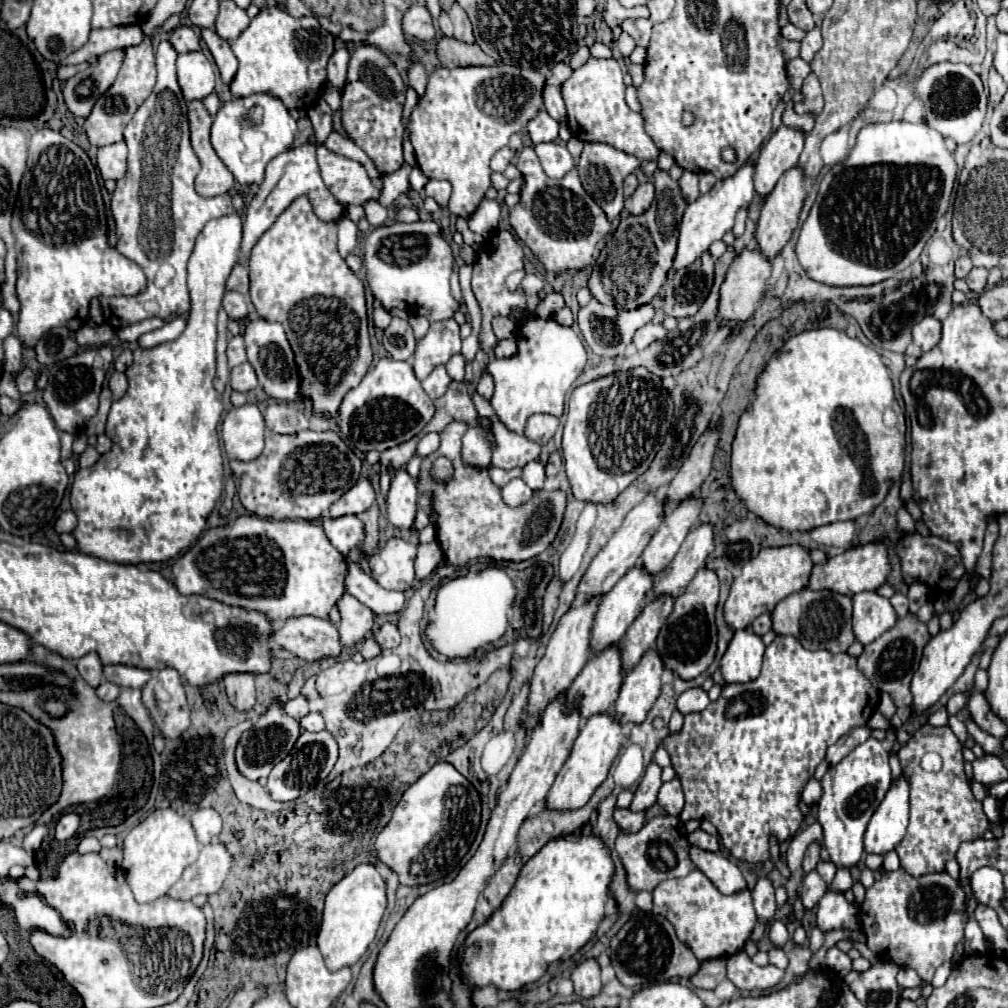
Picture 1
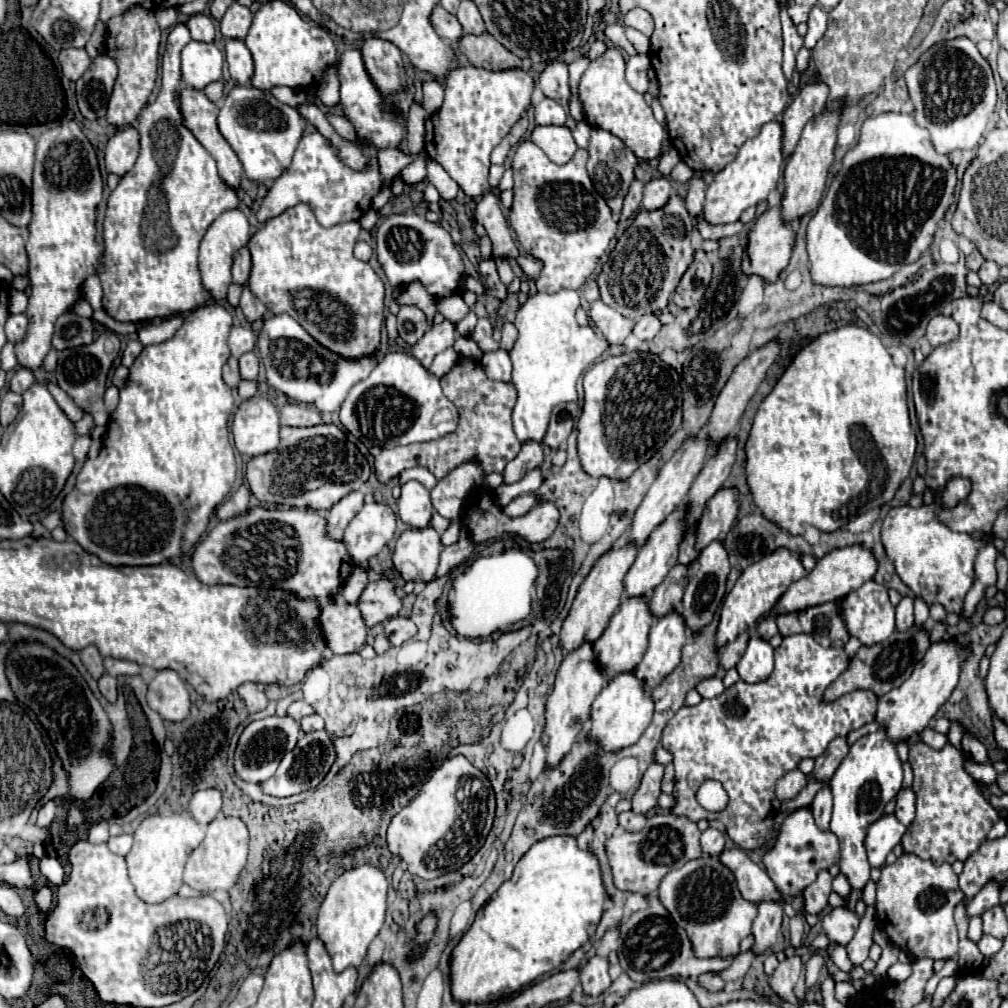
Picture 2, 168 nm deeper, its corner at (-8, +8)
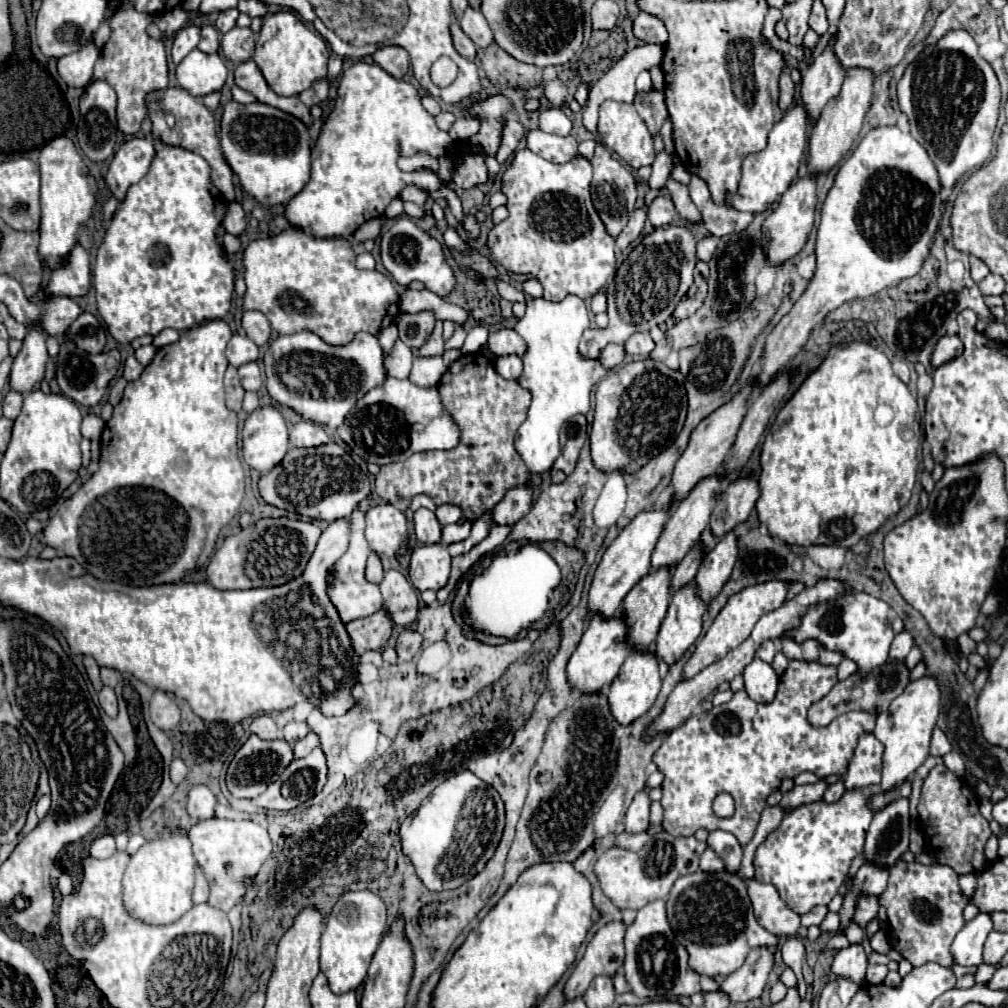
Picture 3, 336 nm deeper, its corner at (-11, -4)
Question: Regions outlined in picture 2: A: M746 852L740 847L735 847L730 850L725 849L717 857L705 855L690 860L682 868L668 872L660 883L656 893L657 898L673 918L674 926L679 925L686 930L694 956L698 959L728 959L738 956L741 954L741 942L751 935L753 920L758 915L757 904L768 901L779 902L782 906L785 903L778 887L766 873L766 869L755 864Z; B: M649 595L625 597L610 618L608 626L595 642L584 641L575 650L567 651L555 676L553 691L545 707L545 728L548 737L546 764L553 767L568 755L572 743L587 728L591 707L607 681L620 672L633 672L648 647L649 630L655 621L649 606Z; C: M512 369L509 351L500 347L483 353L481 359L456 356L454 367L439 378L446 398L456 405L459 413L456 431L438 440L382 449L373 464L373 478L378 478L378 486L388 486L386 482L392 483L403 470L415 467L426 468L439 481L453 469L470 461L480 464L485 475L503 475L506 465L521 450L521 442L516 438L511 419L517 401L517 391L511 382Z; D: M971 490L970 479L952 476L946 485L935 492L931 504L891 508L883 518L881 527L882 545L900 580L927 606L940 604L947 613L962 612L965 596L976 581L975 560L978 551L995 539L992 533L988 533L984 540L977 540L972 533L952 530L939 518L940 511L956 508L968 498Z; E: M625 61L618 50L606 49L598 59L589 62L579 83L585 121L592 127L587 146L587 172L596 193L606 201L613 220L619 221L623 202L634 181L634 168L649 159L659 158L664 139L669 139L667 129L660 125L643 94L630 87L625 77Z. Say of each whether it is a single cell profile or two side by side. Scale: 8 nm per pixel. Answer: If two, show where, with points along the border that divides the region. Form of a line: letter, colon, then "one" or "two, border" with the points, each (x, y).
A: two, border (717, 856), (733, 873), (739, 892), (756, 905)
B: two, border (593, 643), (592, 648), (595, 659), (602, 668), (607, 680)
C: two, border (479, 359), (479, 364), (491, 379), (510, 381)
D: one
E: two, border (592, 127), (602, 127), (613, 133), (640, 162)

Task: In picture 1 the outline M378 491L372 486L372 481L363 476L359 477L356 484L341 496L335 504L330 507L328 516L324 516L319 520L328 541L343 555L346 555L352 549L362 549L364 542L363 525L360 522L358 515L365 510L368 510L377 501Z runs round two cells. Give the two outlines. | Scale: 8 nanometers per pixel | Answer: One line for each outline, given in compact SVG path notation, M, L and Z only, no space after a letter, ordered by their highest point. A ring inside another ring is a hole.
M363 476L359 477L356 484L341 496L330 507L328 517L336 518L345 515L359 515L368 510L377 501L378 491L372 486L372 481Z
M357 515L336 518L324 516L319 520L328 541L343 555L352 549L362 549L364 542L363 525Z

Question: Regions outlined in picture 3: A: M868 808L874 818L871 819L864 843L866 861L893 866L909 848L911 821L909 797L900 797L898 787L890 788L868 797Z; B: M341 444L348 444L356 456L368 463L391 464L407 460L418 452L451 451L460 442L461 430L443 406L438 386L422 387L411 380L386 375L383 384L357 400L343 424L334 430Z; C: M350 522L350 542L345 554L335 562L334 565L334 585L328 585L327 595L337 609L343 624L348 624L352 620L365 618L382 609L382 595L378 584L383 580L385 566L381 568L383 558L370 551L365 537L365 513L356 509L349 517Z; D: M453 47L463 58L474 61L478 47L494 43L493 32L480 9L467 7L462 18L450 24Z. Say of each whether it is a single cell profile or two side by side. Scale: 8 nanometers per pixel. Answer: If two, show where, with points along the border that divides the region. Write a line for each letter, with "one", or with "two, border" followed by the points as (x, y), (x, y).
A: two, border (899, 797), (886, 805), (873, 814)
B: one
C: two, border (370, 551), (365, 563), (364, 577), (371, 583), (377, 584)
D: two, border (457, 20), (460, 29), (477, 47)

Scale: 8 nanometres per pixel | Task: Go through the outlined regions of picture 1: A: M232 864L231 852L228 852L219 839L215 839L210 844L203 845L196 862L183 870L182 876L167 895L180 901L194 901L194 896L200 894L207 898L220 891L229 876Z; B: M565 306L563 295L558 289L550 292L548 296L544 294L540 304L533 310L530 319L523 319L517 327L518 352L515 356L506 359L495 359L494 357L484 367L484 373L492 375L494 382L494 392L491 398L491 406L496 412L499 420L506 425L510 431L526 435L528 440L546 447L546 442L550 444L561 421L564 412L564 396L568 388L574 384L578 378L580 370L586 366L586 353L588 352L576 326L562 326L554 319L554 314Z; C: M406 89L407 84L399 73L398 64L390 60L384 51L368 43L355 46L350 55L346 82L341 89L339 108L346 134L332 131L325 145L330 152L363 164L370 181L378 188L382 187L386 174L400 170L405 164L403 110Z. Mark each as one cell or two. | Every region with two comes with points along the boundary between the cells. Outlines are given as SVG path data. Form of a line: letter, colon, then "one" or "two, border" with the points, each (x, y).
A: one
B: two, border (557, 417), (549, 413), (533, 413), (526, 420), (523, 433)
C: two, border (344, 134), (367, 155), (382, 177)

